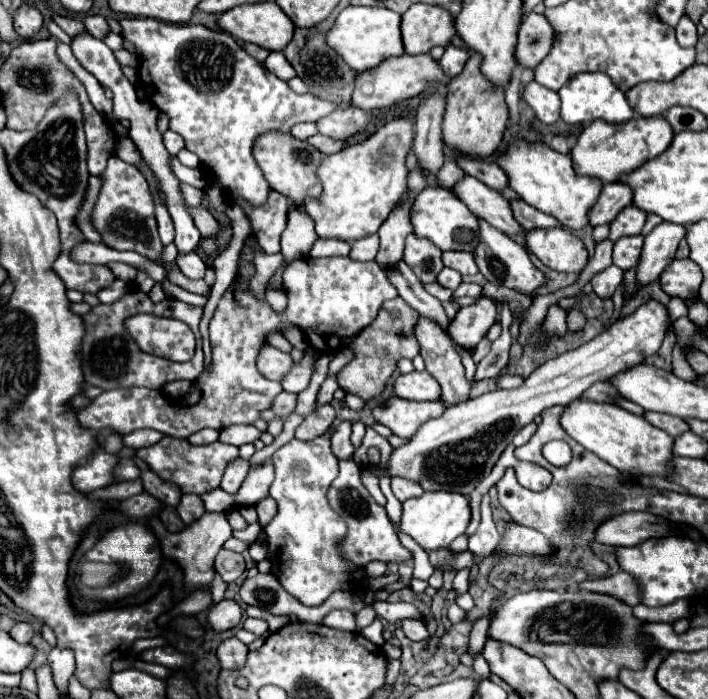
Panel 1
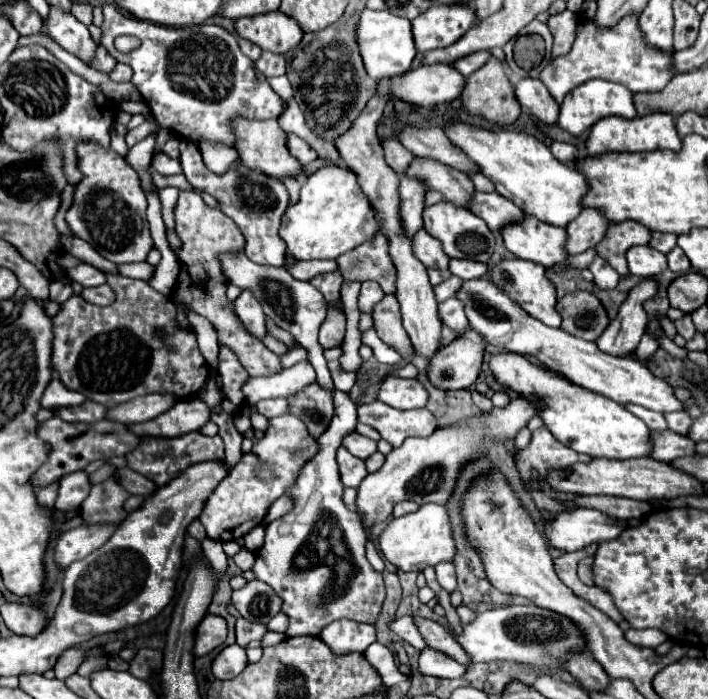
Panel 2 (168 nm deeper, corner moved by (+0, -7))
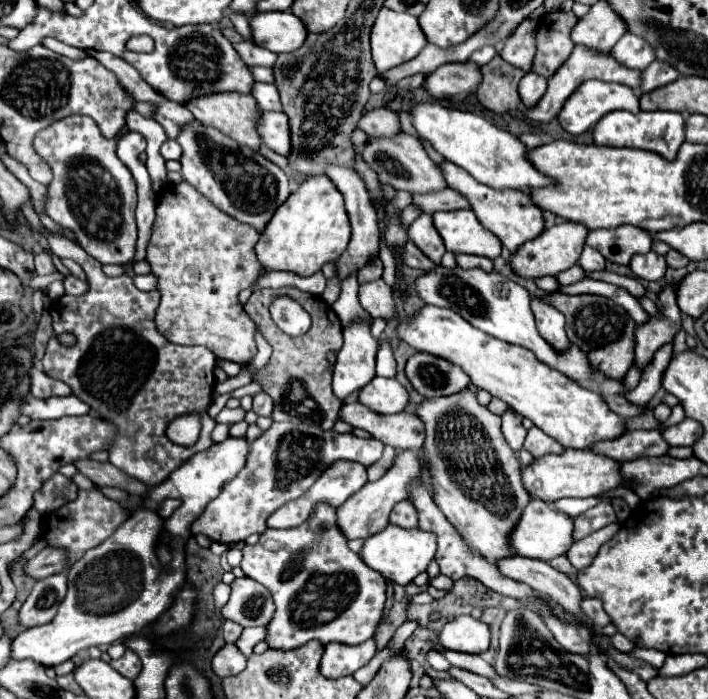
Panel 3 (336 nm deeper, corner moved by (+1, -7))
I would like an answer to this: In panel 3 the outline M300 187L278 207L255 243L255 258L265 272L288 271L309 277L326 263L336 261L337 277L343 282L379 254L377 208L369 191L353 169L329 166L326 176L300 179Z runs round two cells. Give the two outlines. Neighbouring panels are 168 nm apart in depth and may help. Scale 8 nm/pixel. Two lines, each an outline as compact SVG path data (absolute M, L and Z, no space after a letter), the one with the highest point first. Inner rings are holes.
M329 166L326 170L326 176L334 183L334 186L342 198L344 198L344 208L346 208L347 218L351 227L351 239L347 245L346 252L336 260L337 263L337 277L339 282L343 282L350 274L358 272L372 257L379 254L379 227L377 223L377 208L375 208L369 191L362 180L358 176L358 172L353 169L339 166Z
M330 178L300 179L300 187L278 207L255 243L255 258L265 272L288 271L299 277L309 277L321 271L326 263L336 261L346 252L351 239L351 227L344 208L344 198Z

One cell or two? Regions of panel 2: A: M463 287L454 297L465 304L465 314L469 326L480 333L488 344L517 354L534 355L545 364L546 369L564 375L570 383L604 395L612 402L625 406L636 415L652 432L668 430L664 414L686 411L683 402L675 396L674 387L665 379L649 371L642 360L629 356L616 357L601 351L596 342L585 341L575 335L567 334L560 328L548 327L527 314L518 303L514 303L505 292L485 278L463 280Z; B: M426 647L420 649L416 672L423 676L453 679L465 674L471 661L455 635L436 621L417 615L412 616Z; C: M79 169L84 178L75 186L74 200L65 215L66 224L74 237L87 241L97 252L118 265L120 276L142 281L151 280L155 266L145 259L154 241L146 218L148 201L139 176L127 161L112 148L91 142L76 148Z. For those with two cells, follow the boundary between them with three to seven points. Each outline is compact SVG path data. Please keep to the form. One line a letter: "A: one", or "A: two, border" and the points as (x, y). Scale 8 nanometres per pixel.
A: two, border (625, 406), (628, 403), (638, 404), (663, 414)
B: two, border (426, 646), (440, 649), (458, 662), (466, 665)
C: two, border (145, 261), (140, 260), (120, 263), (118, 265)

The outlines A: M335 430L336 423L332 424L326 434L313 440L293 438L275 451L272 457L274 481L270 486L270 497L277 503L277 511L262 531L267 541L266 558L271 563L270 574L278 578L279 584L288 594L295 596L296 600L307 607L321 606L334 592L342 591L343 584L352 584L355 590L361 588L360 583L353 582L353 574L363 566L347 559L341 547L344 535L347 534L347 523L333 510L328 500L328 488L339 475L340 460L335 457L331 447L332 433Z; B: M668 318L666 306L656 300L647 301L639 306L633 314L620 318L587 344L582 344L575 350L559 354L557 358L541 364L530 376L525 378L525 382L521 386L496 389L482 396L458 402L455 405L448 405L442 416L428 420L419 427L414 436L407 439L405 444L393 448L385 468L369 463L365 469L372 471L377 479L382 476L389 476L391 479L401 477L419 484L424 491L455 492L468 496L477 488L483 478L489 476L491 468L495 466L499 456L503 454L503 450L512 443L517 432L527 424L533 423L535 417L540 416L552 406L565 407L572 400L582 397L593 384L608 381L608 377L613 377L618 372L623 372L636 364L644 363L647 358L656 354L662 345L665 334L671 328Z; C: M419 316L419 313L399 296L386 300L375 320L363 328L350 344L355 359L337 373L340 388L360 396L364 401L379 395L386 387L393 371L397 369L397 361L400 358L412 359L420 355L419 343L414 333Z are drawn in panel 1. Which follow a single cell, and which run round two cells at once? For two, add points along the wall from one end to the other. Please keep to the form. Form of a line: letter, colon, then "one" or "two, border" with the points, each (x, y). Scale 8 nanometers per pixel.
A: one
B: one
C: one

